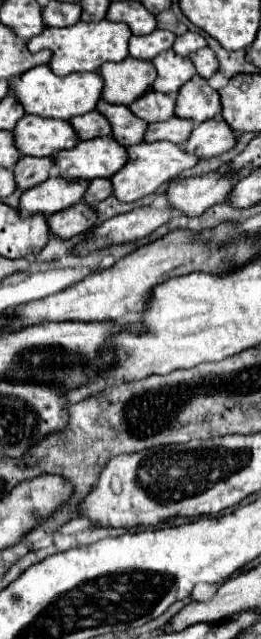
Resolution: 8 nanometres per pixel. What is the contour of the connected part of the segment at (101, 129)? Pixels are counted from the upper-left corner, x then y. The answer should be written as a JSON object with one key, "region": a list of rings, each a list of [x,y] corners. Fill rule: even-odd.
{"region":[[[93,109],[85,115],[73,117],[71,125],[75,127],[79,139],[93,139],[93,137],[101,137],[101,135],[111,133],[111,123],[97,109]]]}

